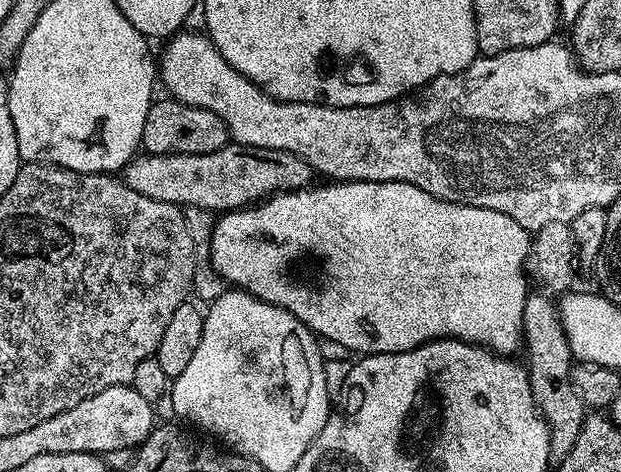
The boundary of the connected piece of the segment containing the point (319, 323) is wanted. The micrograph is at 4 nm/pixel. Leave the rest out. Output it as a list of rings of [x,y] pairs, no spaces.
[[[345,181],[342,183],[323,183],[327,185],[312,184],[310,187],[302,189],[288,189],[272,193],[266,199],[260,200],[258,203],[252,204],[250,207],[236,207],[230,211],[224,212],[223,217],[211,229],[211,265],[224,277],[227,281],[232,281],[232,286],[238,287],[244,293],[252,293],[254,297],[261,299],[267,303],[273,303],[277,307],[281,307],[285,311],[289,311],[289,315],[293,315],[297,319],[301,319],[301,323],[305,323],[305,327],[311,330],[319,339],[333,339],[337,343],[341,343],[341,347],[347,349],[351,355],[370,355],[373,353],[404,353],[410,349],[415,349],[418,345],[425,345],[429,341],[436,339],[458,339],[467,341],[470,345],[478,345],[496,355],[508,355],[507,353],[520,352],[521,342],[523,341],[523,302],[529,296],[527,290],[528,278],[525,276],[525,266],[529,261],[531,252],[532,234],[525,227],[521,227],[521,223],[517,223],[513,219],[509,219],[509,215],[501,215],[501,211],[489,211],[485,207],[473,207],[472,205],[462,205],[461,203],[453,203],[452,201],[442,201],[439,197],[429,195],[425,191],[421,191],[421,187],[413,187],[404,181]]]

